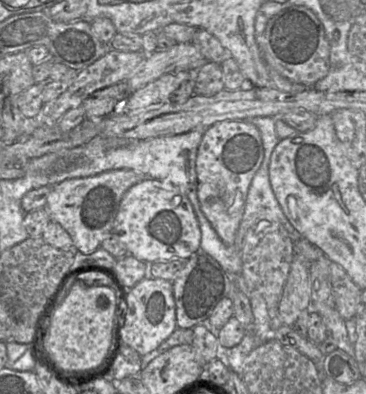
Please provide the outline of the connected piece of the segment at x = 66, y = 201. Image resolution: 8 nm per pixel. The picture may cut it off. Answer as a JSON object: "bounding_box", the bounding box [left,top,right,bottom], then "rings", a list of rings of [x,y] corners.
{"bounding_box":[44,169,146,254],"rings":[[[129,169],[109,170],[89,177],[68,179],[52,187],[44,208],[51,221],[60,224],[68,232],[76,251],[89,254],[100,248],[102,241],[111,234],[123,195],[130,187],[144,179],[146,177]]]}

